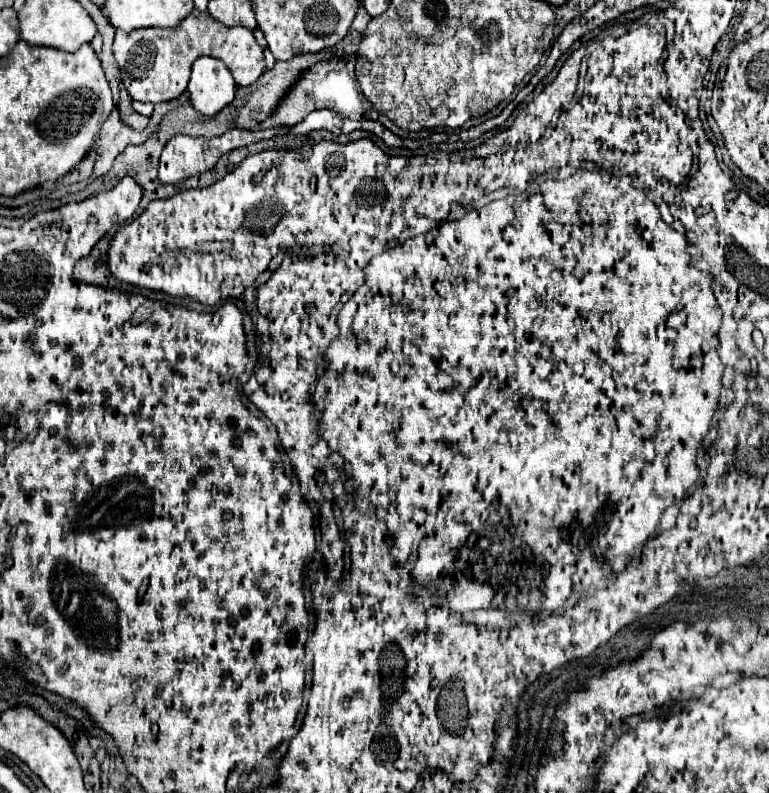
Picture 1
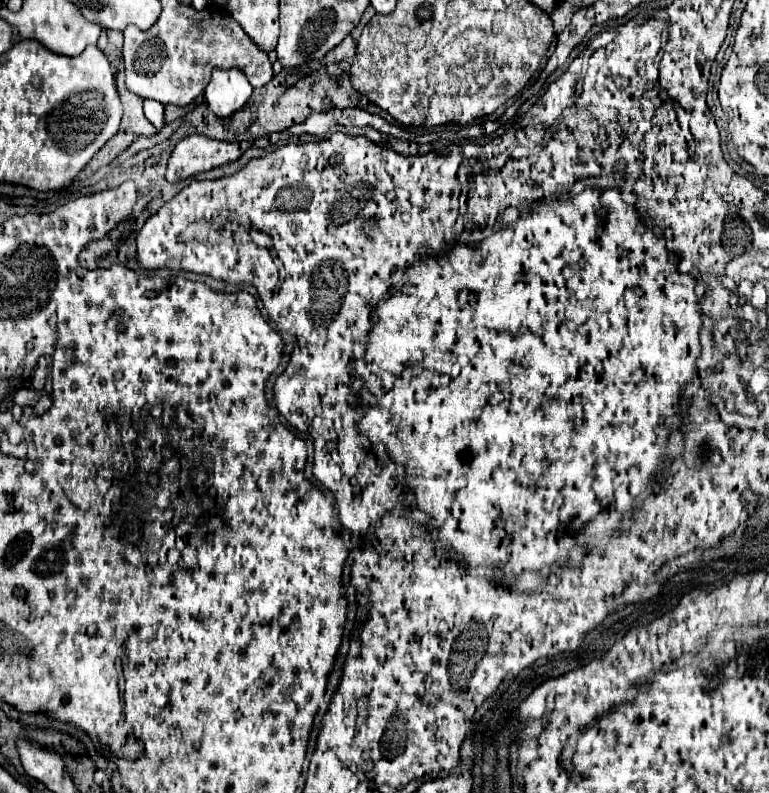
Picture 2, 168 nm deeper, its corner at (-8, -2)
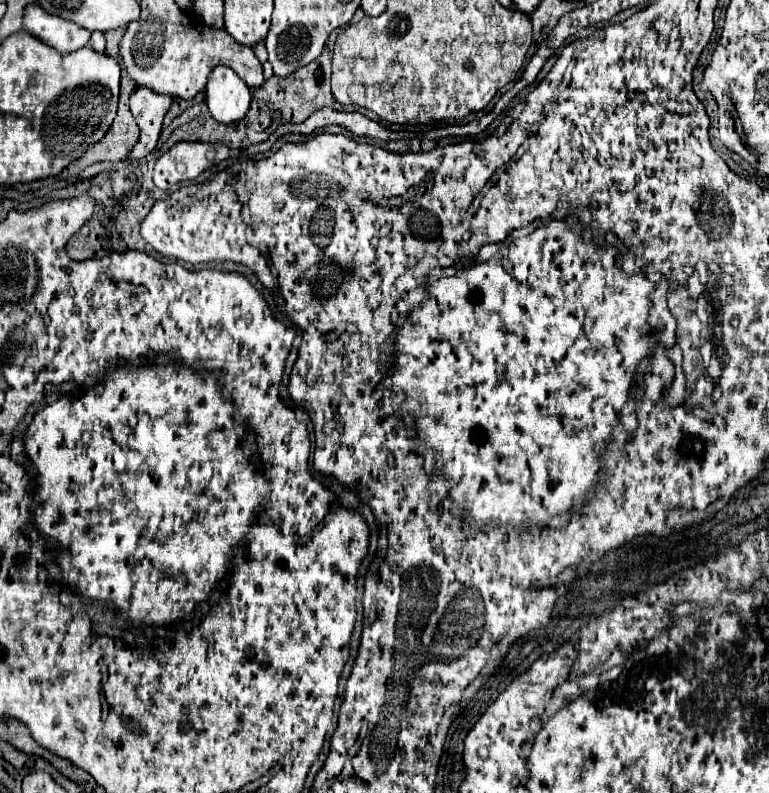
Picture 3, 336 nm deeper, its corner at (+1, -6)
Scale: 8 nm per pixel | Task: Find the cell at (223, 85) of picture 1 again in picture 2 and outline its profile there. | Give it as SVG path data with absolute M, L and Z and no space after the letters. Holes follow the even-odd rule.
M214 68L212 78L204 90L204 98L208 108L216 116L230 116L232 112L240 110L252 94L252 86L242 70L222 70Z

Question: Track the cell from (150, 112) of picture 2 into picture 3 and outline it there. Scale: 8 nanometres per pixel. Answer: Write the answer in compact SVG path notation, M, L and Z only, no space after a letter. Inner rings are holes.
M137 86L131 94L131 112L141 128L141 136L137 140L137 144L129 150L127 160L139 160L145 158L149 152L155 150L159 134L161 134L161 126L163 126L163 118L167 114L167 110L173 104L173 96L169 94L157 94L147 86Z

